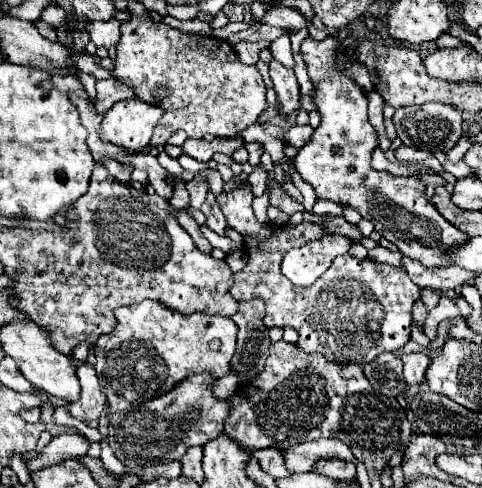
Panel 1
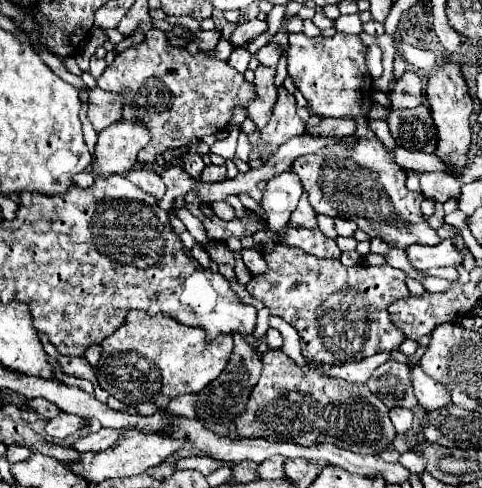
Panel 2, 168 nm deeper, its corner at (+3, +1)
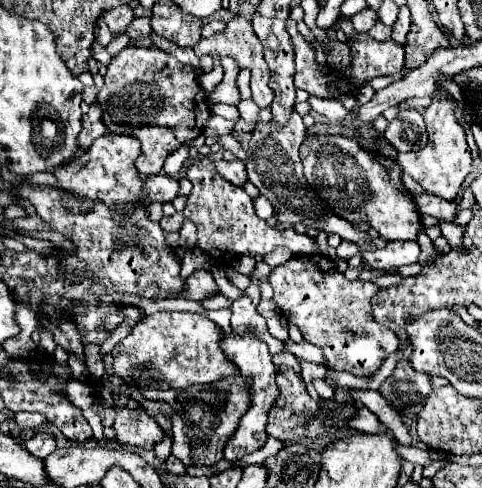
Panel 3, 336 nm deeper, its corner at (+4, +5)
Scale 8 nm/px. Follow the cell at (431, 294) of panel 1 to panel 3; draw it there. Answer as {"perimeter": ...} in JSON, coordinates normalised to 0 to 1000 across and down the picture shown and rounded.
{"perimeter":[[[788,564],[788,568],[776,568],[772,572],[772,580],[776,584],[788,584],[788,592],[801,592],[809,584],[826,584],[834,576],[838,576],[838,568],[830,568],[830,564]]]}

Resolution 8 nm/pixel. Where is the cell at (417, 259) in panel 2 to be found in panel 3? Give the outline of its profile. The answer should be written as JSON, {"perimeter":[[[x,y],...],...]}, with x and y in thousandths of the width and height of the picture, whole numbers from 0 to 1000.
{"perimeter":[[[809,494],[797,510],[751,514],[759,535],[776,551],[813,551],[813,547],[863,539],[867,518],[871,518],[871,506],[863,494]]]}

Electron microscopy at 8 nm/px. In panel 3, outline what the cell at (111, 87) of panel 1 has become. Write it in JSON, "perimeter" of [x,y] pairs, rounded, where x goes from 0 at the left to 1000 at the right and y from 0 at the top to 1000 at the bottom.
{"perimeter":[[[191,211],[187,227],[170,240],[170,268],[162,277],[162,297],[166,305],[183,305],[195,285],[216,277],[224,277],[224,264],[212,252],[212,223],[203,211]]]}

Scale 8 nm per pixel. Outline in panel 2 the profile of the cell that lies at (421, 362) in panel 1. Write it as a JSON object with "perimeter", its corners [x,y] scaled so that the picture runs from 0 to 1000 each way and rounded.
{"perimeter":[[[853,748],[853,781],[857,781],[861,814],[869,830],[882,834],[882,842],[911,838],[936,826],[932,801],[923,797],[923,789],[890,777],[890,768],[869,748]]]}

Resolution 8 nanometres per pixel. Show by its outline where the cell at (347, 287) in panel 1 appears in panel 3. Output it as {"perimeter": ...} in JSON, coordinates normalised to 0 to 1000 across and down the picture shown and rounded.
{"perimeter":[[[660,527],[651,551],[631,551],[635,531],[602,531],[560,559],[568,588],[568,621],[585,633],[602,662],[614,662],[635,699],[660,707],[672,727],[672,748],[693,760],[722,760],[739,773],[768,773],[797,736],[826,715],[826,691],[805,670],[793,670],[772,650],[768,613],[788,592],[768,576],[722,576],[697,555],[685,531]]]}

